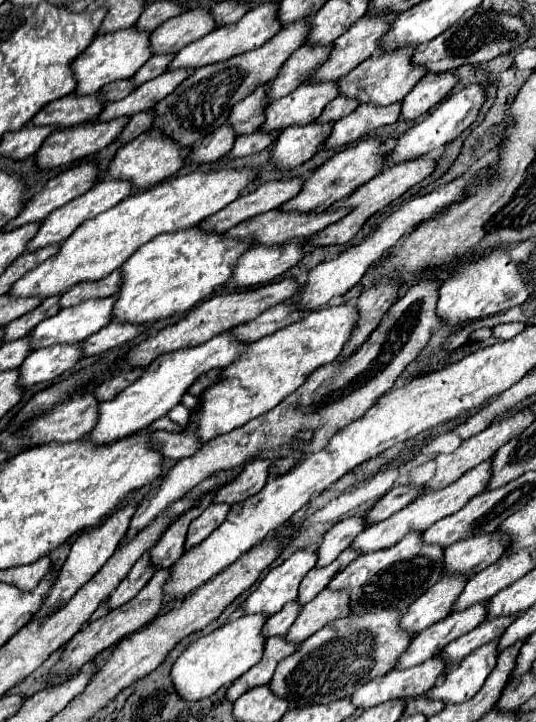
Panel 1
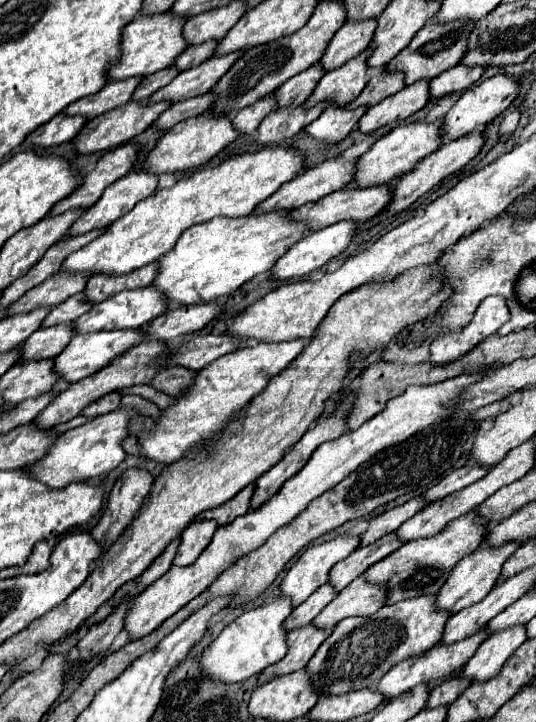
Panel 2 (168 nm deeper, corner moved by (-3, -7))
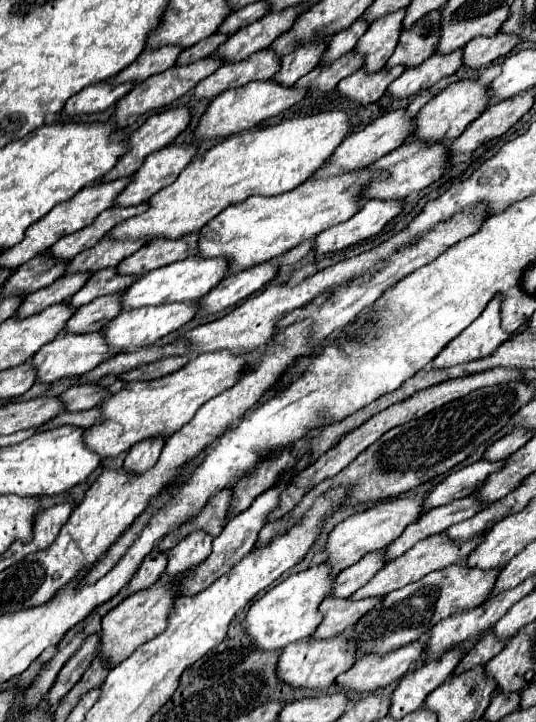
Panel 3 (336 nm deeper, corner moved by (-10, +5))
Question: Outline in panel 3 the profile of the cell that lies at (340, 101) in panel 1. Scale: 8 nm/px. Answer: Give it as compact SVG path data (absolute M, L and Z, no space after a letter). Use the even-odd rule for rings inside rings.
M434 10L400 36L398 46L394 54L388 58L386 66L412 68L422 64L426 58L432 56L434 46L438 42L438 34L440 34L440 10Z

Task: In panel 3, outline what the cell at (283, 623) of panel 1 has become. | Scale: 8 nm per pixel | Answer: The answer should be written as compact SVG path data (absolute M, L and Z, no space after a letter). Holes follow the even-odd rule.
M370 552L366 554L362 560L358 560L356 564L344 568L332 584L332 590L328 596L342 596L348 598L352 592L356 592L362 584L366 584L370 580L370 576L374 576L374 572L378 572L384 566L384 558L382 552Z

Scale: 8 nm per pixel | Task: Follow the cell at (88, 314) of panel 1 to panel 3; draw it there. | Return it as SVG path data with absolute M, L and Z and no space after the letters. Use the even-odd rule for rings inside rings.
M188 256L188 260L180 260L176 264L168 264L166 268L156 268L154 272L146 272L138 280L134 280L132 286L128 286L122 296L122 308L142 308L142 306L158 306L158 304L170 304L170 302L194 302L202 298L210 288L214 288L226 274L228 264L222 258L200 258L200 256Z

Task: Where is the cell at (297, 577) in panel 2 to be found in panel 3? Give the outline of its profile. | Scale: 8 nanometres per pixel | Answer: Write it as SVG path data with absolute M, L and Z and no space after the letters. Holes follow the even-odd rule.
M394 498L394 500L378 502L378 504L370 506L368 510L356 512L354 516L350 516L350 518L342 520L340 524L336 524L334 530L328 534L328 540L326 540L326 546L324 546L324 552L328 554L326 564L332 568L332 576L342 572L344 568L356 564L368 552L380 550L386 544L390 544L418 516L420 516L420 500L414 500L414 498Z

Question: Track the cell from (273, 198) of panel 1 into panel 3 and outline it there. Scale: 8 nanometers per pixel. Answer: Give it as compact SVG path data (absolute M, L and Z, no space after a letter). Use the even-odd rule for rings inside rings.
M396 110L396 112L388 112L384 116L380 116L378 120L370 122L364 130L356 132L356 134L350 134L336 150L334 154L328 158L328 162L318 168L318 172L314 172L312 178L332 178L336 174L344 174L344 172L352 172L352 170L360 170L360 168L366 168L370 164L374 164L374 160L390 154L392 150L396 150L398 146L402 146L402 142L412 134L412 118L406 118L406 112L404 110Z

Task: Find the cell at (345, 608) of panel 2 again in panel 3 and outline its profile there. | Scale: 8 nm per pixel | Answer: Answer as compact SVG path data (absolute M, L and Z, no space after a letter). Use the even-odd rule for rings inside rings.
M436 534L436 536L430 536L426 540L420 540L414 548L410 548L408 552L404 552L402 556L386 562L386 568L380 568L372 578L370 582L366 582L362 588L358 588L358 592L354 592L354 596L350 596L350 600L362 600L362 598L382 598L386 596L388 592L394 592L410 582L416 582L420 578L424 578L428 572L434 572L434 570L440 570L440 568L446 568L458 560L464 560L478 544L482 542L482 536L474 538L472 542L466 542L466 544L452 544L446 536L442 534Z

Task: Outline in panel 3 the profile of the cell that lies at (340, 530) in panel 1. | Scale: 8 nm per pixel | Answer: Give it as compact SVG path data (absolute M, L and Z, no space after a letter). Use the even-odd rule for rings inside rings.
M480 460L448 474L440 484L434 486L432 492L428 492L422 498L422 512L428 512L430 508L444 506L444 504L450 504L452 500L470 496L478 488L478 484L482 484L482 480L486 480L486 476L494 472L500 464L502 462Z

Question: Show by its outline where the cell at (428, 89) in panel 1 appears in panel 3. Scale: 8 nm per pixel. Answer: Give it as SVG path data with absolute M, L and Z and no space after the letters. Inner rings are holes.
M494 34L488 38L476 38L470 40L464 46L464 66L466 68L482 68L492 64L494 60L506 56L516 44L520 42L518 36L506 36L506 34Z

